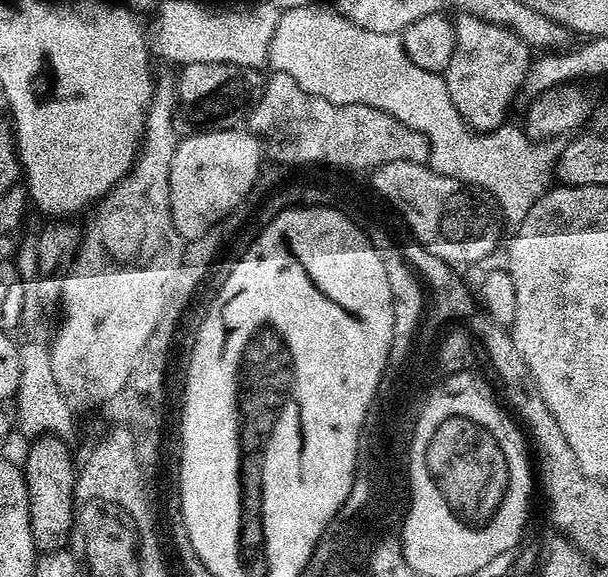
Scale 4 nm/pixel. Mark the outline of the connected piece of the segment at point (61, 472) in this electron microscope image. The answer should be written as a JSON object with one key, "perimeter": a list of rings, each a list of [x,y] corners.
{"perimeter":[[[45,433],[30,442],[31,450],[27,453],[27,462],[22,462],[23,477],[27,480],[29,491],[29,531],[39,553],[52,553],[54,549],[68,548],[71,540],[71,528],[75,525],[75,479],[77,461],[71,458],[71,449],[62,436]]]}

